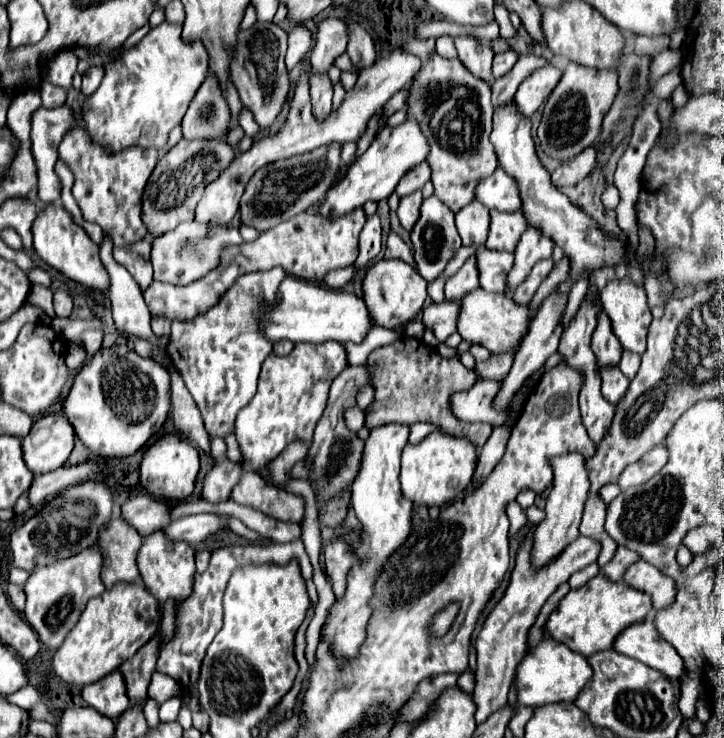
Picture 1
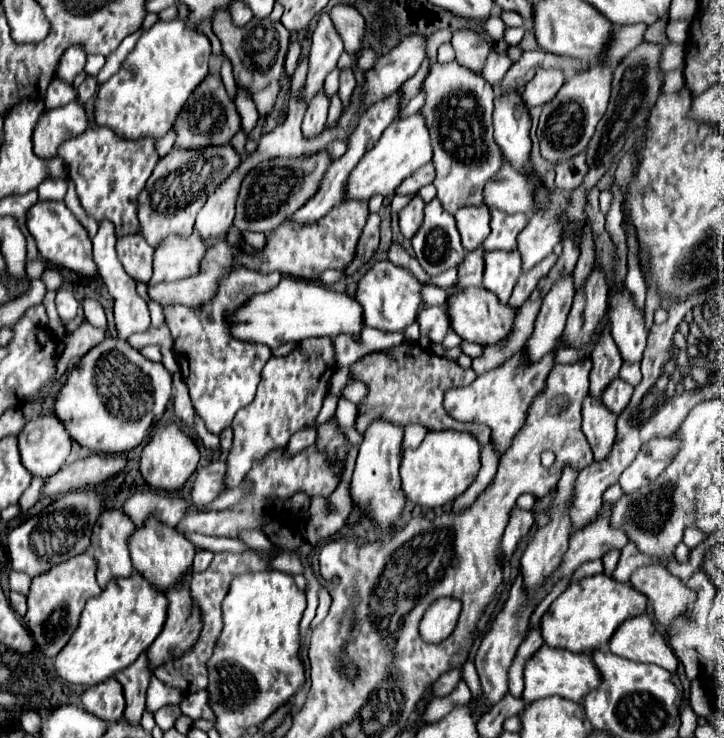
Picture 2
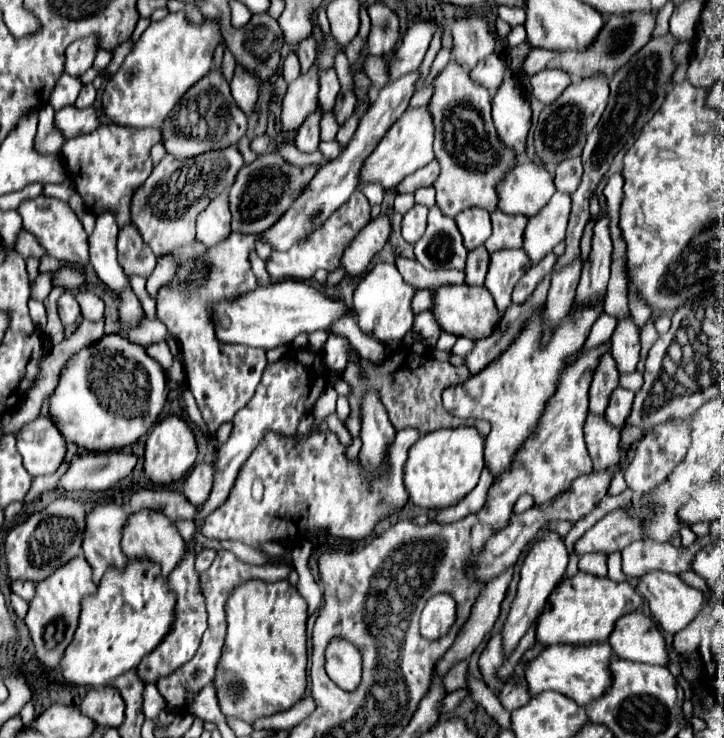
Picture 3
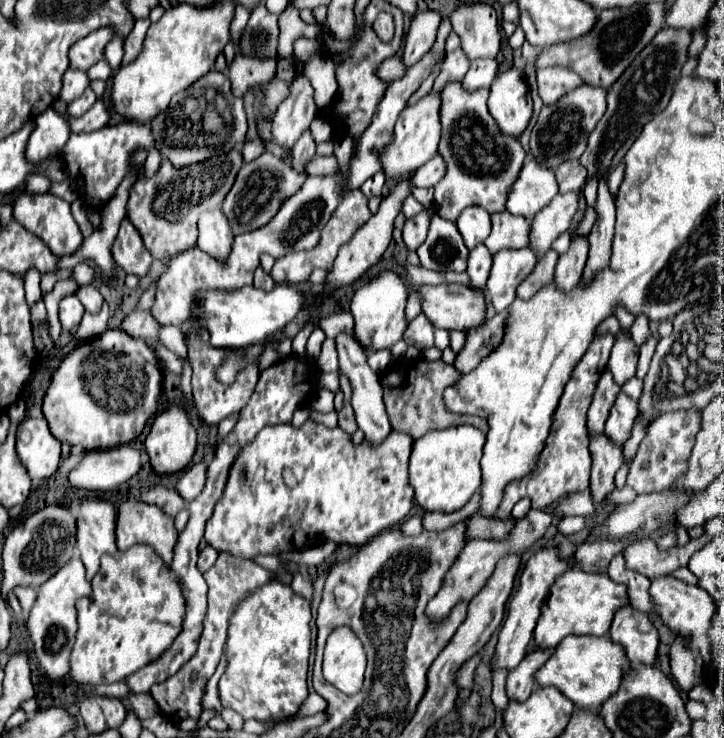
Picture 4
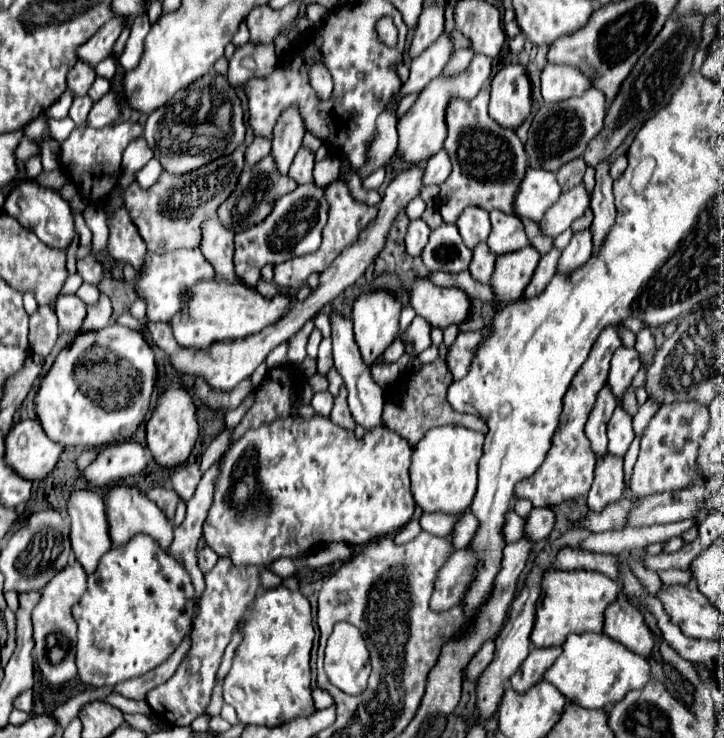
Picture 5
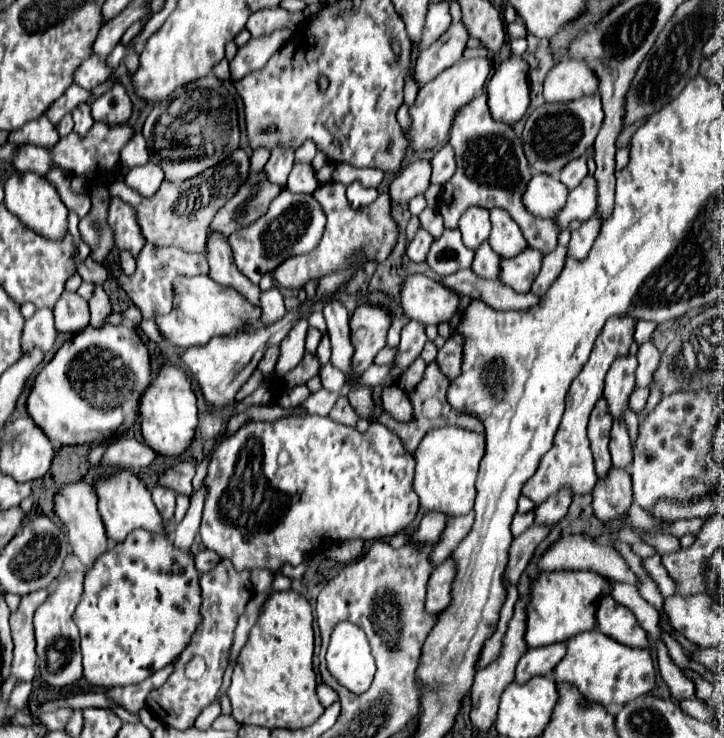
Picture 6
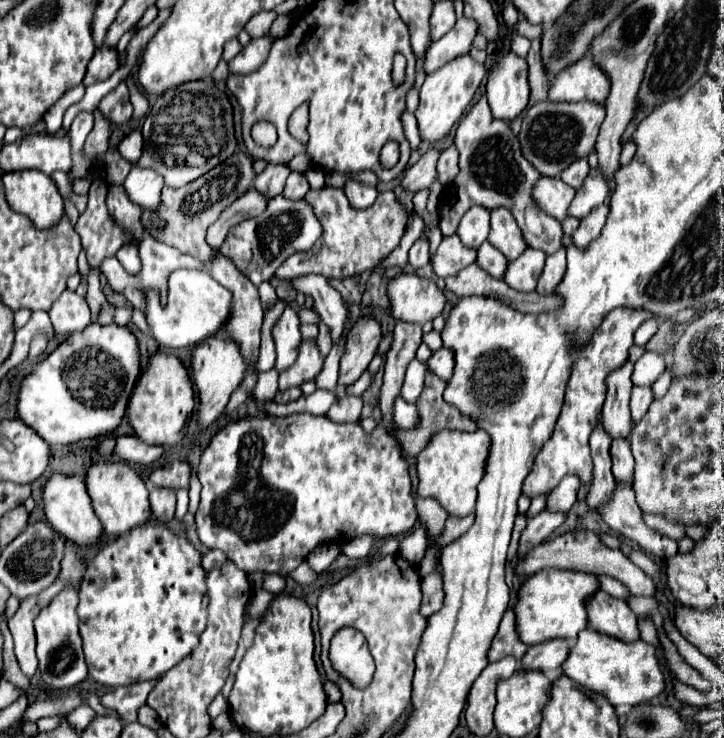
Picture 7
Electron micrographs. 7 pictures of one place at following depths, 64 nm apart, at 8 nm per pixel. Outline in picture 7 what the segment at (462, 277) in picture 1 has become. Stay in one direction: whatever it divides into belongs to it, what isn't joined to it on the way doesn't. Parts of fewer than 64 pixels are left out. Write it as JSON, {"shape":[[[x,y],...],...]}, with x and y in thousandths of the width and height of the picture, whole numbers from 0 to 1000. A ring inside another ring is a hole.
{"shape":[[[669,328],[663,336],[660,336],[660,350],[657,350],[657,358],[663,363],[669,363],[677,374],[682,377],[693,377],[699,363],[702,363],[702,352],[696,350],[693,341],[688,341],[677,328]]]}

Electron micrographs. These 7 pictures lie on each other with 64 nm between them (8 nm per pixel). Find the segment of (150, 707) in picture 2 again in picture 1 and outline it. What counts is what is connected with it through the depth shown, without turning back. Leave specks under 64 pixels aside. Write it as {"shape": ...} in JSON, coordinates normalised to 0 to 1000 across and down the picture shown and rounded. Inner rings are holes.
{"shape":[[[213,913],[213,927],[207,927],[204,932],[204,946],[215,949],[218,954],[227,954],[235,946],[251,946],[254,938],[249,932],[246,924],[240,924],[235,916],[227,913]]]}

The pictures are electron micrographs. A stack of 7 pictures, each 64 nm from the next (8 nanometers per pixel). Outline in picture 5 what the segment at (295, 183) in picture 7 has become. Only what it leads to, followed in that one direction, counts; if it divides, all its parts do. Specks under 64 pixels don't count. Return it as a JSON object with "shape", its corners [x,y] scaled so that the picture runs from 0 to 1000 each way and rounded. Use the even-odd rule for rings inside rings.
{"shape":[[[414,201],[409,214],[406,214],[406,220],[403,220],[403,225],[401,225],[398,238],[403,238],[403,244],[409,244],[412,252],[434,249],[431,230],[434,230],[434,209],[428,203]]]}

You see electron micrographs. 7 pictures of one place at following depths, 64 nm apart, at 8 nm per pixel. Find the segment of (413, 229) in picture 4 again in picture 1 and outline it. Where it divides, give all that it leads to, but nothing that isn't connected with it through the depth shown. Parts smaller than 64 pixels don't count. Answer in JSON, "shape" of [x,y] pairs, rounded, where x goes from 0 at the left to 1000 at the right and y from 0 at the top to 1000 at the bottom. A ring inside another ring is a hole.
{"shape":[[[580,257],[555,268],[552,282],[550,282],[550,295],[552,295],[552,304],[561,314],[569,314],[575,295],[580,293],[580,276],[583,276],[583,260]]]}

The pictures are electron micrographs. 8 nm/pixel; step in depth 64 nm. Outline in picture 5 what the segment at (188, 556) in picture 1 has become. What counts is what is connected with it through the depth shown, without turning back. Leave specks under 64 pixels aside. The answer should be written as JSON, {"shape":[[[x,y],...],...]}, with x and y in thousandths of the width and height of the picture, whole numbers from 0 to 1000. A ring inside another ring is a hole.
{"shape":[[[155,656],[155,661],[146,661],[144,669],[144,680],[146,680],[146,699],[149,699],[149,713],[152,713],[152,726],[157,740],[169,740],[174,737],[185,724],[204,724],[210,726],[227,745],[232,745],[235,734],[238,734],[238,710],[229,705],[229,699],[224,696],[221,688],[215,688],[215,683],[210,683],[210,678],[204,678],[188,659],[182,656]]]}

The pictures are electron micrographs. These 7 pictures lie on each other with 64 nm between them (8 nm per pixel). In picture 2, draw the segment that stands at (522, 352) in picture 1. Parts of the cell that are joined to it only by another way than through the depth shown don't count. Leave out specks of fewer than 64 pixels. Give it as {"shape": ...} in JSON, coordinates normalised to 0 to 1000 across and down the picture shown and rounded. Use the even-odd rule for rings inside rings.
{"shape":[[[793,371],[779,374],[779,379],[768,379],[762,393],[751,401],[738,450],[727,463],[727,482],[732,488],[746,488],[754,477],[760,477],[768,469],[771,458],[779,450],[790,404],[793,404]]]}

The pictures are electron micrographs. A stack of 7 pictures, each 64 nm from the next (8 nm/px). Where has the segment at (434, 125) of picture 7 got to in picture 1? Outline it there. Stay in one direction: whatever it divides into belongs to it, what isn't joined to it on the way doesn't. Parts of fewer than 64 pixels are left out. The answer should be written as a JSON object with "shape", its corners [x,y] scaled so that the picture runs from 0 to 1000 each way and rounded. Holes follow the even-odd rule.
{"shape":[[[710,68],[682,73],[682,84],[680,84],[680,103],[682,103],[682,108],[696,103],[713,87],[713,81],[715,81],[715,73]],[[564,160],[552,171],[530,171],[514,198],[486,222],[486,228],[478,233],[478,238],[459,255],[459,260],[450,263],[450,271],[442,282],[442,293],[467,295],[483,287],[486,282],[494,282],[506,276],[508,271],[528,271],[536,268],[555,238],[561,238],[575,222],[583,222],[591,214],[591,192],[586,182],[580,179],[580,168],[575,163]]]}

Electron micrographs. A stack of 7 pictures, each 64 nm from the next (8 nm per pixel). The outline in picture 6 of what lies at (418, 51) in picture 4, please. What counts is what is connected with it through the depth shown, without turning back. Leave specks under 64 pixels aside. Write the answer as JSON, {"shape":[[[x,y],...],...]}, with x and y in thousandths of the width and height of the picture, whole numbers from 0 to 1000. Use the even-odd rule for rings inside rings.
{"shape":[[[619,3],[594,5],[591,22],[588,22],[588,35],[586,35],[586,43],[583,43],[580,68],[591,65],[597,57],[602,57],[622,38],[622,33],[624,33],[624,22],[622,22]]]}

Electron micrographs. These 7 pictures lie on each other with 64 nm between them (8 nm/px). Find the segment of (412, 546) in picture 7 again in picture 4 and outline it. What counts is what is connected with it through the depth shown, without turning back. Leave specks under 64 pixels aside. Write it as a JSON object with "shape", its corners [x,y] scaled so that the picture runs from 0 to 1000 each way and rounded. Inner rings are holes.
{"shape":[[[663,664],[652,672],[652,678],[638,688],[638,691],[630,691],[624,696],[616,696],[616,694],[588,694],[586,702],[583,702],[583,710],[588,718],[602,718],[602,721],[610,721],[613,715],[624,713],[624,710],[633,710],[635,705],[644,705],[646,699],[652,699],[660,688],[660,675],[663,675]]]}

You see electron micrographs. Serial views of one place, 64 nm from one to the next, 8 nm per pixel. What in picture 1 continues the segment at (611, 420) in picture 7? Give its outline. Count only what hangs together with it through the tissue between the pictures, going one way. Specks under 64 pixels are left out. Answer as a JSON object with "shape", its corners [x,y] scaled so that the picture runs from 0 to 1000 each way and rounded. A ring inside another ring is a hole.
{"shape":[[[862,377],[843,382],[829,396],[829,404],[834,412],[834,423],[845,436],[845,450],[856,461],[859,472],[887,480],[892,472],[895,442],[901,436],[890,390]]]}

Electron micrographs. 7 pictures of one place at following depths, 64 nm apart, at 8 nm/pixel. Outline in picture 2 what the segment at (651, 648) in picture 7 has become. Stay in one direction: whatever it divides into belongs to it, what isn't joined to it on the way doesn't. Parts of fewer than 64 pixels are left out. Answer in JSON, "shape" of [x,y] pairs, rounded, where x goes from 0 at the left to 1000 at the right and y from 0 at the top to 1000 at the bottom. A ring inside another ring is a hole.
{"shape":[[[751,873],[724,902],[724,951],[732,954],[754,943],[776,943],[790,951],[804,951],[812,938],[820,938],[829,930],[829,911],[818,894],[818,886],[820,883],[793,886],[779,878],[762,878]]]}

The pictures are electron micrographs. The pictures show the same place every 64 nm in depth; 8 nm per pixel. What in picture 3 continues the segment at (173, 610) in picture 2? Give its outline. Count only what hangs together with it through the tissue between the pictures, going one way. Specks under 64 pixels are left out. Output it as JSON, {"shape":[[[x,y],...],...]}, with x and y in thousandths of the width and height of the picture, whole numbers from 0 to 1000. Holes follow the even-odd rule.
{"shape":[[[260,732],[257,737],[260,737],[260,743],[265,743],[265,748],[260,748],[260,753],[254,753],[254,759],[249,759],[249,770],[243,770],[243,775],[238,775],[238,780],[232,780],[232,794],[246,810],[243,840],[240,840],[238,856],[191,902],[191,916],[193,916],[193,921],[199,921],[202,930],[215,927],[221,919],[227,919],[227,916],[238,913],[238,908],[249,905],[249,900],[257,900],[271,886],[271,881],[276,875],[276,862],[285,854],[285,816],[282,816],[282,805],[276,802],[276,780],[268,772],[268,759],[271,759],[268,732]]]}

